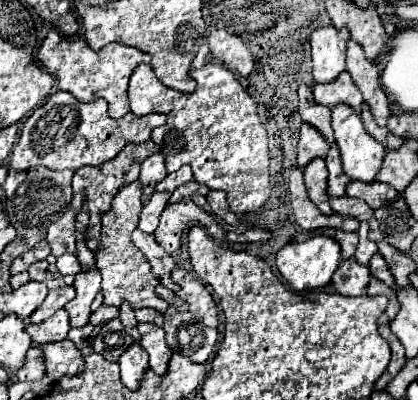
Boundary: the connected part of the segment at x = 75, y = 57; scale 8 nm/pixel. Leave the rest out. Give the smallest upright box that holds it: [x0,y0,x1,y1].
[38,30,150,118]

